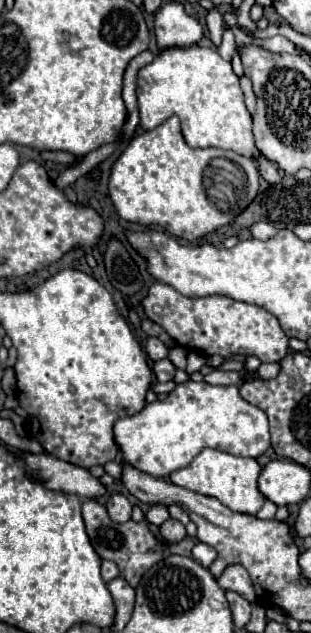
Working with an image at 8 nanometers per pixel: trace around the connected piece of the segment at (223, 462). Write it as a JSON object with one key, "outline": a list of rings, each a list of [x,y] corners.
{"outline":[[[205,448],[187,468],[173,472],[171,480],[173,480],[173,484],[183,486],[187,490],[193,490],[193,492],[199,492],[205,496],[213,496],[235,512],[257,514],[265,502],[265,496],[261,494],[261,490],[257,486],[259,474],[261,474],[261,466],[255,458],[239,458],[239,456],[227,454],[227,452],[221,452],[221,450]]]}

